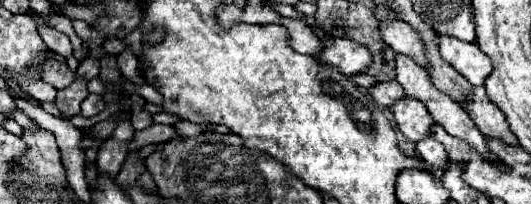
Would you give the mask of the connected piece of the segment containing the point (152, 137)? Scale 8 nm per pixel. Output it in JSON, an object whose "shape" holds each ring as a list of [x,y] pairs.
{"shape":[[[153,124],[153,126],[149,126],[141,132],[135,132],[135,138],[129,144],[129,150],[141,148],[145,144],[161,144],[161,142],[167,142],[167,140],[173,140],[173,138],[177,138],[175,126],[171,126],[171,124]]]}

